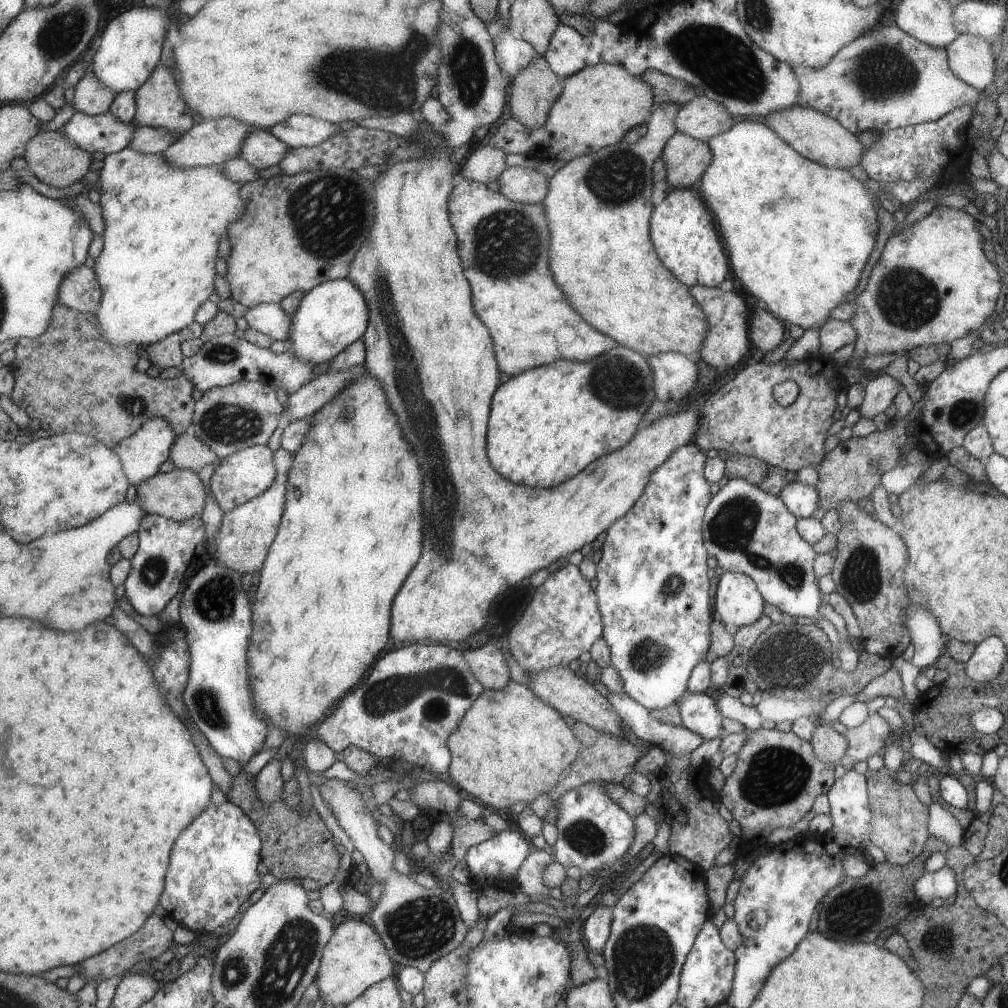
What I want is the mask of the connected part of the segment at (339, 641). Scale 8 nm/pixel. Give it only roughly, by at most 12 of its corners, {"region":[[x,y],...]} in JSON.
{"region":[[367,374],[314,415],[254,602],[257,714],[386,648],[422,472]]}

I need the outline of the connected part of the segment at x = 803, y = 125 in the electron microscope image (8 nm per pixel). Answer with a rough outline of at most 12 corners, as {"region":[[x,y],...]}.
{"region":[[798,105],[764,122],[802,156],[833,169],[866,147],[837,118]]}

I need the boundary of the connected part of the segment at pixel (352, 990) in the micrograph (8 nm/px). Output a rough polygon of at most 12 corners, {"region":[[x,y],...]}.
{"region":[[362,917],[340,923],[316,978],[346,1006],[396,966]]}

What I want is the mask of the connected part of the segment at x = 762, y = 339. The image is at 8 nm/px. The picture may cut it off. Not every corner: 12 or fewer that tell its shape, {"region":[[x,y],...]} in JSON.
{"region":[[754,312],[750,336],[766,354],[784,340],[780,318]]}

